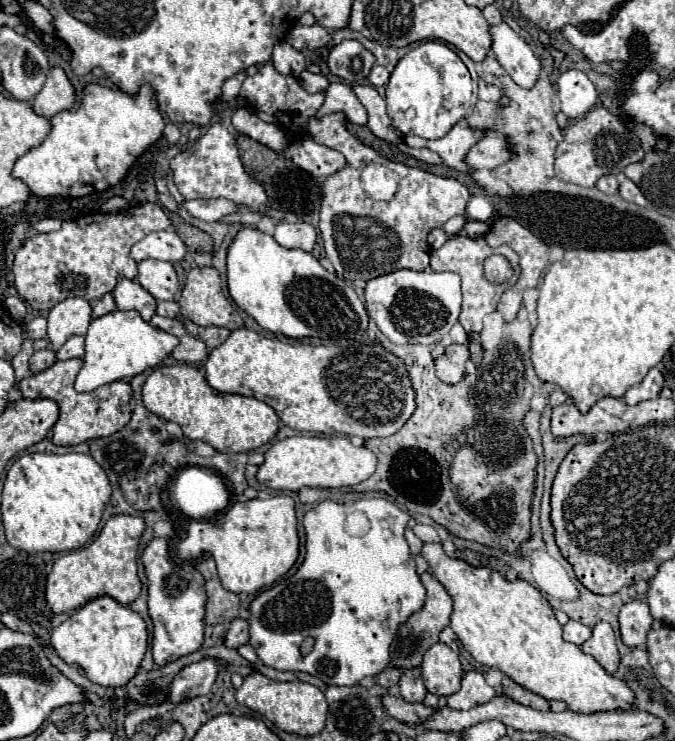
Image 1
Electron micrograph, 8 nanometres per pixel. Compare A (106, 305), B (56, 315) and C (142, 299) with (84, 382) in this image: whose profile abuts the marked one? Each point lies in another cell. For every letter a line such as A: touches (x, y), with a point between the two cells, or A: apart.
A: touches (105, 314)
B: touches (87, 327)
C: touches (135, 311)

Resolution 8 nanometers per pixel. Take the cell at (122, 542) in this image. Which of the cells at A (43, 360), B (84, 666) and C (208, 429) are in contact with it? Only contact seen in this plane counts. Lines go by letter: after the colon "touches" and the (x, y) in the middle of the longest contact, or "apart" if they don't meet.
A: apart
B: touches (99, 597)
C: apart

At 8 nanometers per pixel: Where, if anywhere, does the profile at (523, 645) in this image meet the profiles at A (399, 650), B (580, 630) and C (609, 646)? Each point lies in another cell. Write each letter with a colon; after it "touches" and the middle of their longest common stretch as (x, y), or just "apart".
A: touches (445, 591)
B: touches (568, 641)
C: touches (595, 661)

